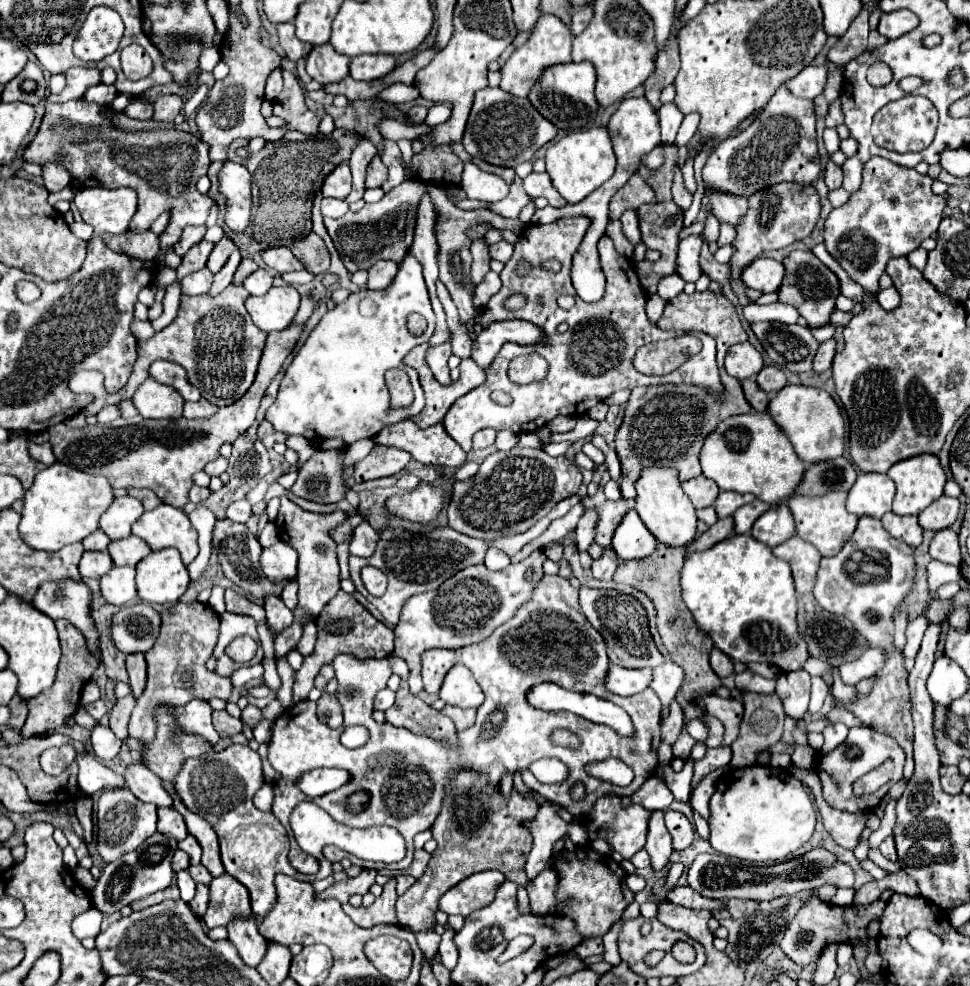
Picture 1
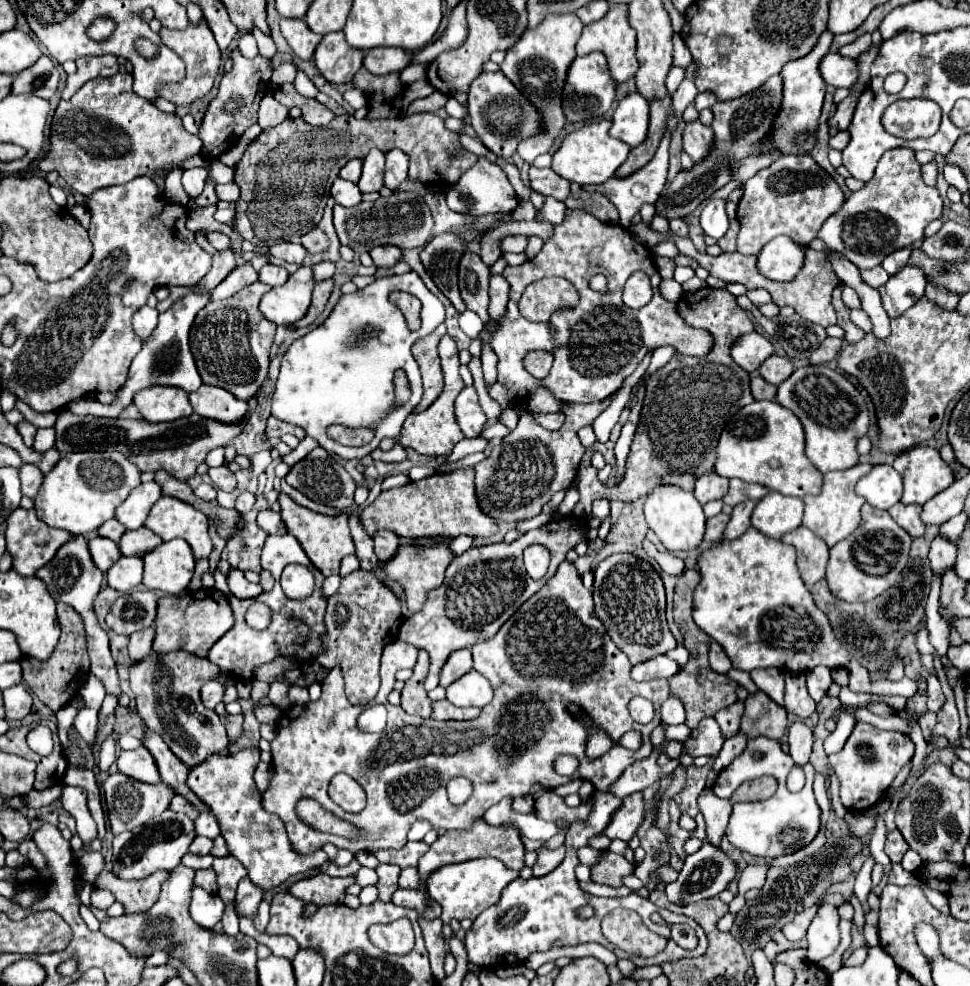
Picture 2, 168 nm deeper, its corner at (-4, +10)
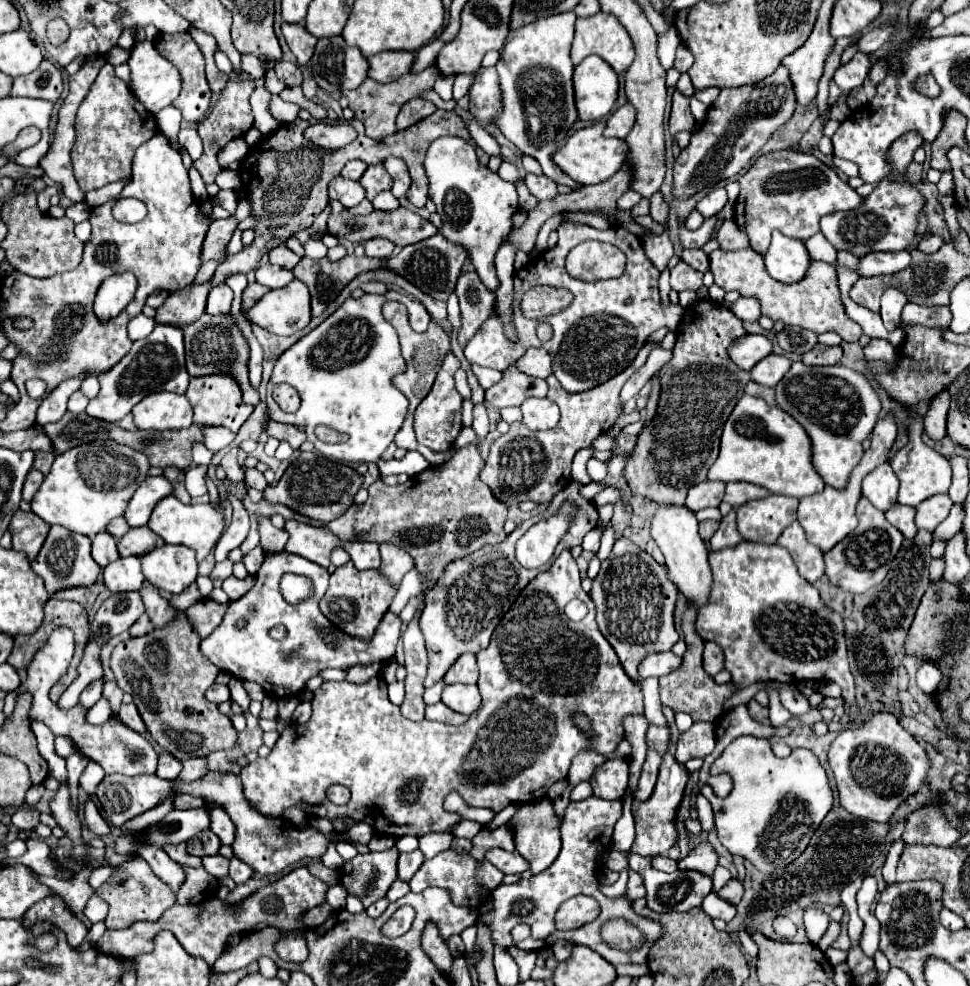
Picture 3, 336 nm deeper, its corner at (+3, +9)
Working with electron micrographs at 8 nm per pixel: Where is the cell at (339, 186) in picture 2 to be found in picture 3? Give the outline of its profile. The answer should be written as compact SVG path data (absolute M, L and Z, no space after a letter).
M335 177L329 183L329 199L337 199L345 207L355 207L365 199L365 191L357 181L351 181L345 177Z

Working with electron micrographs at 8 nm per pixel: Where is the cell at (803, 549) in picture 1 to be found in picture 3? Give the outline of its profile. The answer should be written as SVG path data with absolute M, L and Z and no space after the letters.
M797 521L791 523L781 533L781 537L777 539L777 543L791 553L791 557L793 557L797 569L799 569L799 575L805 581L815 583L823 575L823 571L825 571L823 551L807 541L805 531L803 531L803 527Z

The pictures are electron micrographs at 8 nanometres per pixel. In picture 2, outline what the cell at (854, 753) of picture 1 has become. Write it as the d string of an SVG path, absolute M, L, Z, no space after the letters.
M858 722L844 748L838 754L830 756L830 764L840 782L840 800L844 808L862 812L874 806L890 788L898 772L912 760L912 756L914 756L914 742L910 740L910 736L900 732L878 730L870 724Z

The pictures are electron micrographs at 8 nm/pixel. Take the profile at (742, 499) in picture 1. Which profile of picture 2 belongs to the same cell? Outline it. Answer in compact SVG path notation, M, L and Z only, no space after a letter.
M730 480L730 490L728 494L724 496L724 504L730 504L730 506L736 506L744 500L752 500L752 502L758 502L760 498L764 498L770 490L766 486L760 486L760 484L750 484L750 482L742 482L742 480Z

